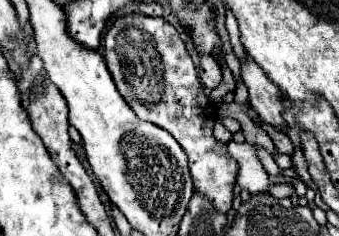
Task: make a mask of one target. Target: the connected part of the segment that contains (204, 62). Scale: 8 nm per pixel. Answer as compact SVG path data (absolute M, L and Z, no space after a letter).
M199 55L199 77L207 89L215 89L216 81L222 80L222 70L217 59L211 55Z

